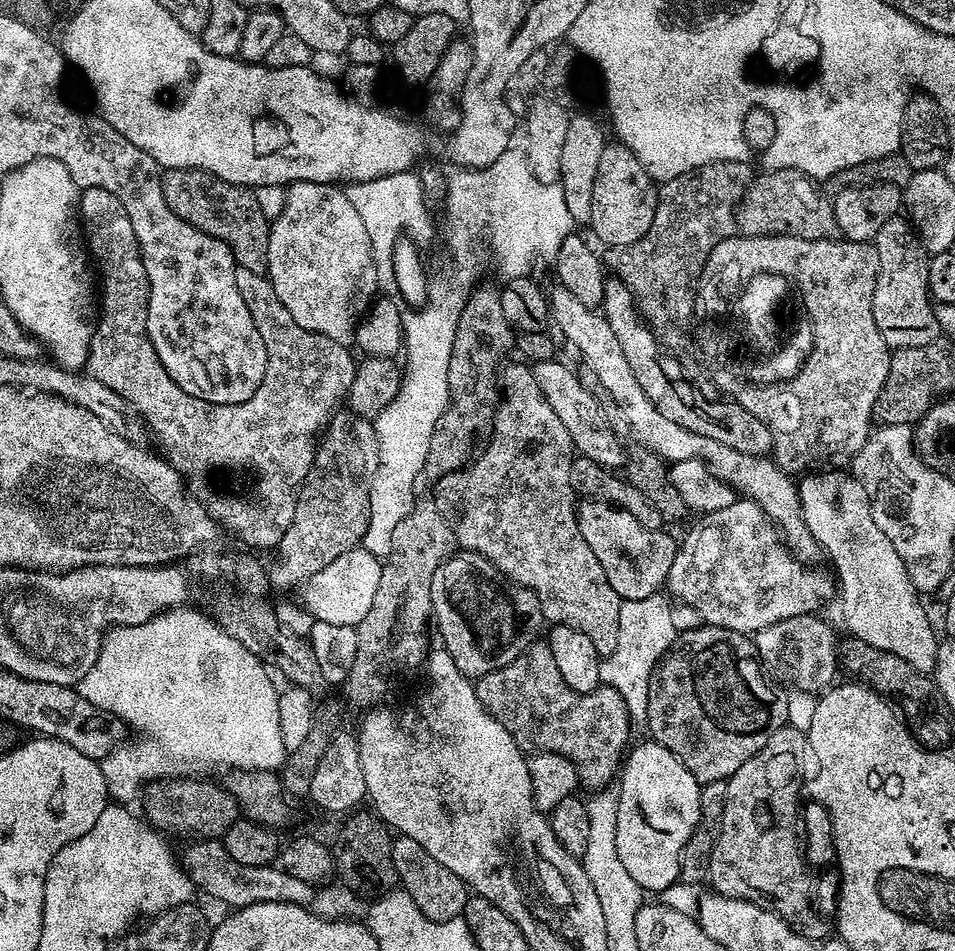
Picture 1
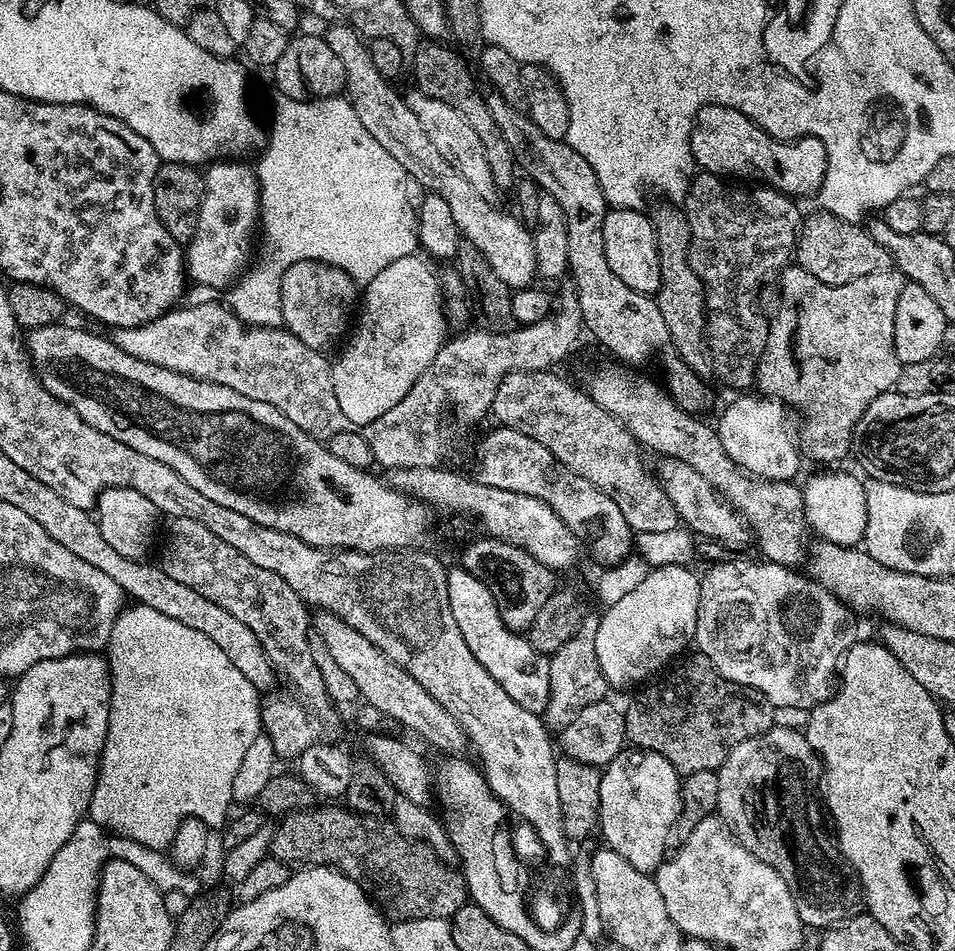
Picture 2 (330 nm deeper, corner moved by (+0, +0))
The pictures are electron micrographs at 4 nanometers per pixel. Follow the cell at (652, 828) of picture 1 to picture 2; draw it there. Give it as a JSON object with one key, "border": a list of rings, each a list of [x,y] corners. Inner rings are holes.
{"border":[[[625,750],[610,762],[608,767],[600,774],[600,822],[598,825],[599,835],[604,835],[603,843],[612,848],[634,870],[652,874],[664,863],[668,848],[666,846],[666,834],[679,818],[680,810],[680,787],[682,777],[680,773],[662,758],[657,752],[646,752],[643,750]]]}

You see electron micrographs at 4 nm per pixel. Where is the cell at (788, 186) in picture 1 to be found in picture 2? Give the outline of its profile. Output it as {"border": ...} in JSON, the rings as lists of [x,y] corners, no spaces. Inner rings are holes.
{"border":[[[813,211],[812,217],[803,221],[796,237],[794,260],[799,267],[805,268],[818,282],[842,286],[854,282],[854,278],[866,278],[866,274],[893,271],[892,255],[868,232],[867,227],[828,212]]]}

